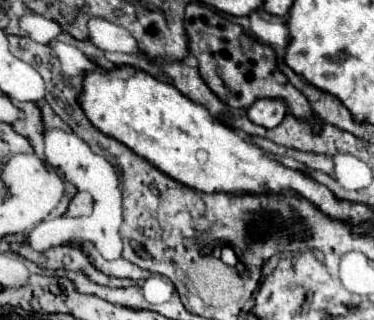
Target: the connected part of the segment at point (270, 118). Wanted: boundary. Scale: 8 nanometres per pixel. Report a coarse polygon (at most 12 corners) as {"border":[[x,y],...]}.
{"border":[[258,99],[248,119],[266,129],[280,125],[286,115],[284,101]]}

